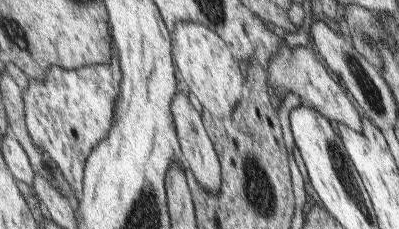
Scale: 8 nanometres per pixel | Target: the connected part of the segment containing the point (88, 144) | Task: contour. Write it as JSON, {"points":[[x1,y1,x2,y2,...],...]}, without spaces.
{"points":[[113,38,111,64,85,66,81,70,67,70,60,66,53,66,51,70,46,71,45,80,39,82,31,79,24,90,26,123,33,142,53,158,79,199,84,193,85,169,89,157,97,146,101,146,101,142,105,142,105,138,109,138,113,126,117,124,117,100,121,96,121,82,123,82,123,70,121,70,119,50]]}

